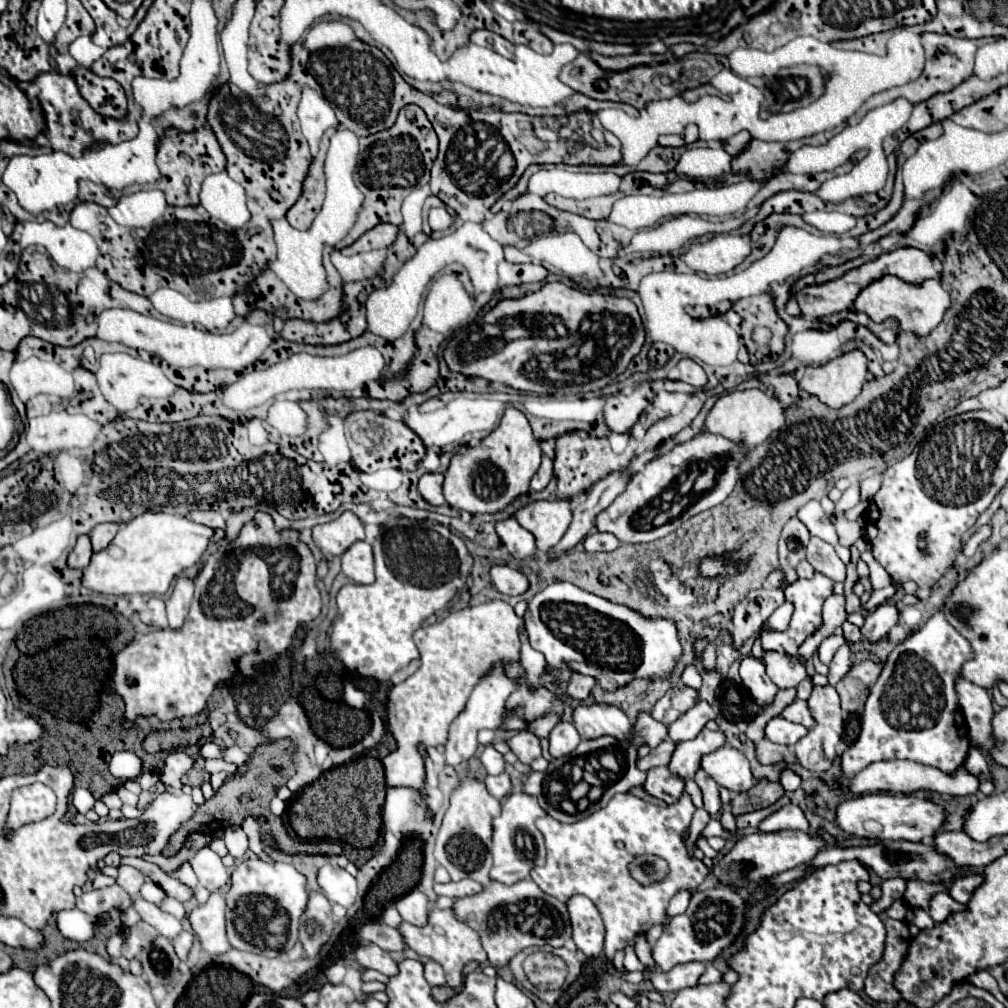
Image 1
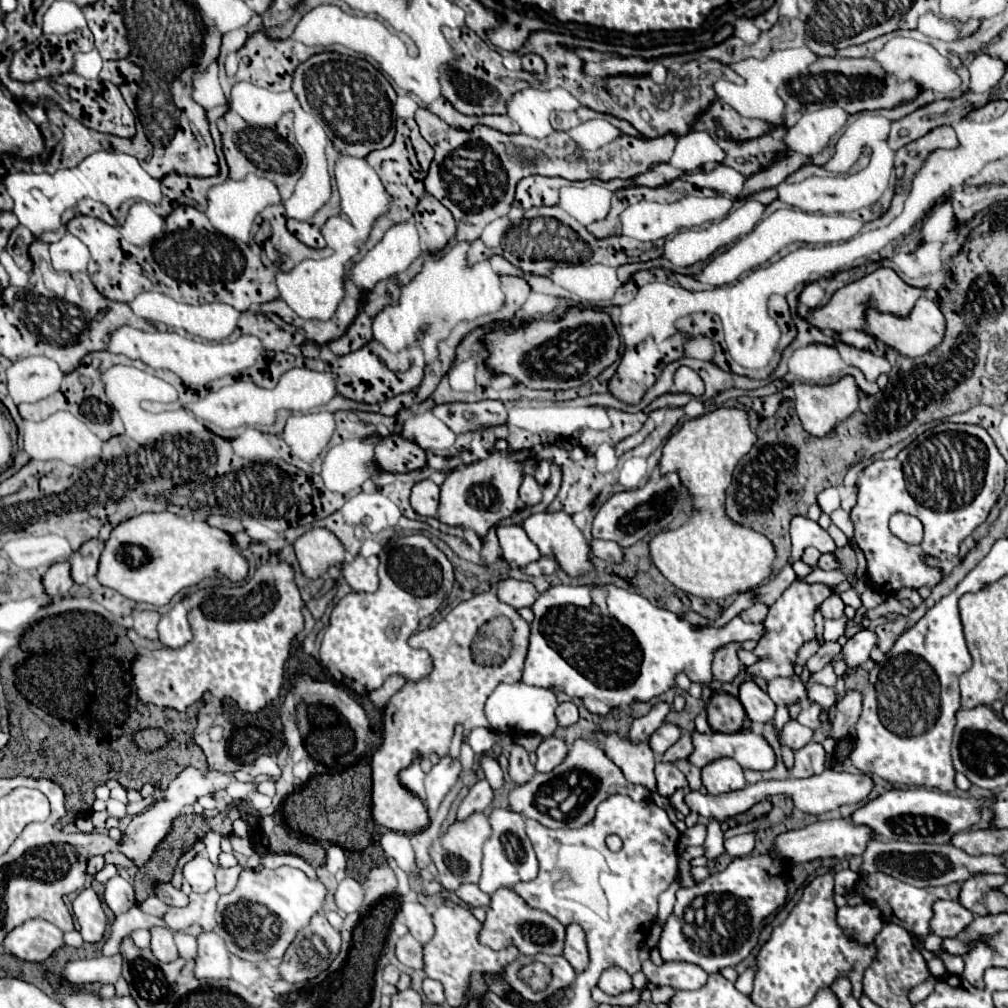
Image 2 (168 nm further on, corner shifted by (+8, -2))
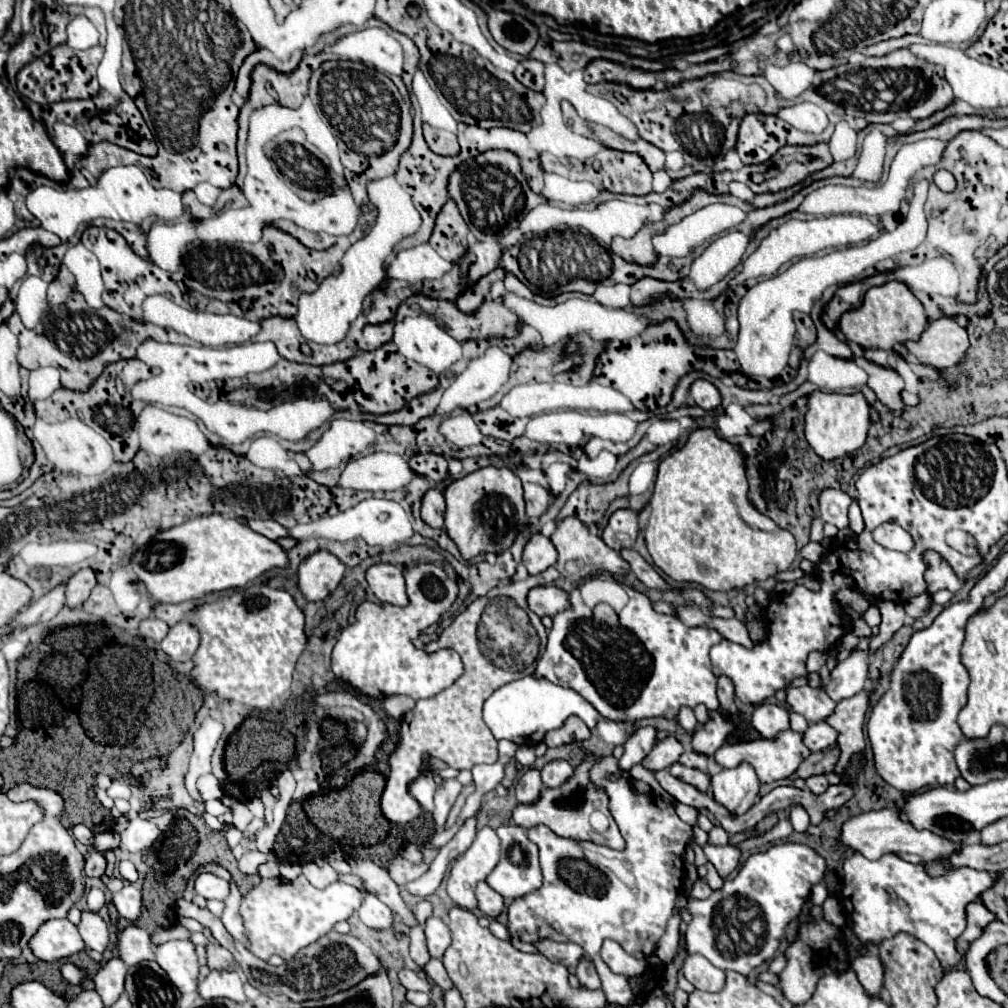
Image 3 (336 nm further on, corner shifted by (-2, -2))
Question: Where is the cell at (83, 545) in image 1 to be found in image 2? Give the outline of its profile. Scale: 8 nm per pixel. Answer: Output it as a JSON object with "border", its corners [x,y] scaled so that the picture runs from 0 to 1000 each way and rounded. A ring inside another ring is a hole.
{"border":[[[61,557],[49,563],[49,566],[43,570],[43,582],[53,592],[63,592],[68,588],[68,584],[74,580],[70,572],[70,559]]]}

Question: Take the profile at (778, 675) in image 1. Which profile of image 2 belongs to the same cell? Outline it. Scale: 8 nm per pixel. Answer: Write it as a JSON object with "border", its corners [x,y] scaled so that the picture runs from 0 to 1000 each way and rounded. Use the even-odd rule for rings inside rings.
{"border":[[[771,672],[761,678],[761,689],[769,699],[785,699],[789,695],[801,695],[801,686],[793,672]]]}

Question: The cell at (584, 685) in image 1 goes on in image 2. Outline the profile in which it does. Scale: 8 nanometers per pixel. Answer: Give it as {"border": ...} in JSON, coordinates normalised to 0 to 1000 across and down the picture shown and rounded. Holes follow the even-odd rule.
{"border":[[[568,695],[555,697],[555,701],[553,701],[553,713],[555,713],[555,719],[557,721],[564,721],[564,719],[572,717],[572,713],[574,713],[572,699]]]}

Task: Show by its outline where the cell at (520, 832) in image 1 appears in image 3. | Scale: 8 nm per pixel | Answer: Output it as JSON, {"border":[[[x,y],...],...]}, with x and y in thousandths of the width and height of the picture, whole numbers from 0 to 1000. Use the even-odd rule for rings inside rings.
{"border":[[[511,816],[499,818],[493,822],[493,828],[497,832],[497,854],[495,858],[485,866],[483,876],[489,880],[495,888],[499,890],[519,890],[531,882],[537,880],[537,860],[535,860],[535,850],[533,850],[533,838],[525,834],[523,824],[519,820],[513,820]]]}

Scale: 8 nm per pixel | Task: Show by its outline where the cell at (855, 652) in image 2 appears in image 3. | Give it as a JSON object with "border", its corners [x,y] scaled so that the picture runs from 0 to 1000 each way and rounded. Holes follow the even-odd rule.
{"border":[[[846,646],[838,656],[834,656],[826,666],[818,682],[818,688],[826,693],[840,693],[850,689],[860,678],[862,646]]]}

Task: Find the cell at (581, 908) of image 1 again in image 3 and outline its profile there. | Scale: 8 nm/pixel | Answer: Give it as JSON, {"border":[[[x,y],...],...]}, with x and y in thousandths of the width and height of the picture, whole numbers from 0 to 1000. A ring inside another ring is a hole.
{"border":[[[584,951],[574,953],[570,967],[572,967],[576,979],[580,979],[580,981],[594,981],[596,979],[594,967],[592,967],[592,963],[590,963],[590,959],[588,959],[588,955]]]}

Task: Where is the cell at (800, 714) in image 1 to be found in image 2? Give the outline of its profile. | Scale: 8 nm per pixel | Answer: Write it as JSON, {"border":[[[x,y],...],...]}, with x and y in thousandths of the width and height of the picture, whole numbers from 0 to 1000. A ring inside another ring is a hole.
{"border":[[[803,699],[803,701],[795,703],[795,707],[793,707],[791,715],[793,715],[795,719],[799,719],[799,721],[811,723],[811,721],[813,721],[813,717],[814,717],[814,713],[813,713],[814,705],[816,705],[816,703],[814,703],[813,699]]]}

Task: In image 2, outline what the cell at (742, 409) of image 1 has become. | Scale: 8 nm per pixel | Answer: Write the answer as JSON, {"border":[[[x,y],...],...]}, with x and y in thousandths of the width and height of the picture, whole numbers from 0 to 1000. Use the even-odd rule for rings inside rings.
{"border":[[[713,404],[697,414],[686,416],[678,420],[678,424],[664,434],[664,438],[658,443],[658,453],[656,453],[656,469],[666,469],[672,467],[676,477],[684,483],[686,493],[689,495],[689,509],[684,515],[682,521],[654,529],[646,535],[646,553],[652,564],[676,586],[697,592],[697,594],[717,594],[721,590],[729,588],[739,588],[755,580],[755,576],[765,568],[763,564],[763,555],[767,555],[769,547],[765,537],[759,531],[751,531],[747,525],[741,525],[737,521],[727,519],[719,511],[719,483],[725,479],[727,465],[731,463],[733,455],[743,449],[747,439],[751,438],[751,432],[743,424],[743,410],[739,406],[723,406],[723,404]]]}

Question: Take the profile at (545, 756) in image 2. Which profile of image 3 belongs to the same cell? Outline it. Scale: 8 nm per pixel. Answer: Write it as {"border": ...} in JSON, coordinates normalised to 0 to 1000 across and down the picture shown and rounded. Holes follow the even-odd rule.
{"border":[[[547,755],[537,763],[537,775],[541,781],[557,781],[568,769],[568,761],[563,755]]]}

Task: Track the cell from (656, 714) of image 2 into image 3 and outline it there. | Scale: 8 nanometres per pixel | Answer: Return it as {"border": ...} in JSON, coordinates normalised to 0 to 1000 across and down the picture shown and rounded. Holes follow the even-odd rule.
{"border":[[[648,721],[632,723],[624,731],[624,735],[618,739],[620,741],[620,747],[614,753],[614,761],[618,765],[626,765],[628,759],[632,759],[632,757],[636,757],[640,753],[640,749],[646,745],[648,737],[650,737],[650,723]]]}

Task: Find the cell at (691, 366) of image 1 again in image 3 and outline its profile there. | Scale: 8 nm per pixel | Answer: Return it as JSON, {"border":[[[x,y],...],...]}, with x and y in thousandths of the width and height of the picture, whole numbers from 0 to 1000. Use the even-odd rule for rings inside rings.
{"border":[[[691,376],[688,382],[686,382],[686,394],[689,396],[689,400],[699,406],[699,408],[707,408],[715,402],[715,392],[713,388],[709,386],[709,382],[705,382],[703,378],[699,376]]]}

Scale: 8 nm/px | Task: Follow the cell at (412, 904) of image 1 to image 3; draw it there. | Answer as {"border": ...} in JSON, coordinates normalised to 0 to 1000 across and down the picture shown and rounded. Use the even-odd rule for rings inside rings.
{"border":[[[426,910],[424,912],[424,920],[422,920],[422,928],[424,928],[424,939],[428,949],[438,951],[441,941],[447,938],[447,924],[445,920],[434,912],[434,910]]]}

